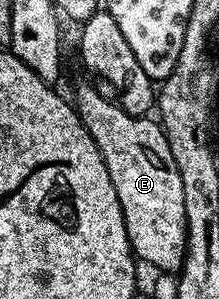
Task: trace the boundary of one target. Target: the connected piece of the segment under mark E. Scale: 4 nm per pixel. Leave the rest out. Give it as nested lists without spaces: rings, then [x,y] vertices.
[[[80,86],[74,97],[76,113],[90,132],[106,168],[110,172],[110,184],[118,192],[122,216],[126,224],[132,253],[141,263],[149,262],[156,272],[176,272],[184,265],[186,244],[186,203],[182,197],[182,176],[178,176],[178,164],[170,152],[168,138],[159,121],[139,114],[127,114],[111,97],[103,98],[92,86]]]

